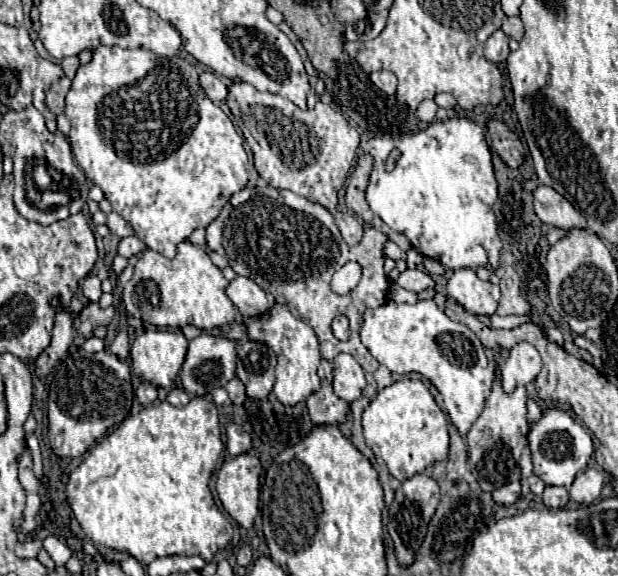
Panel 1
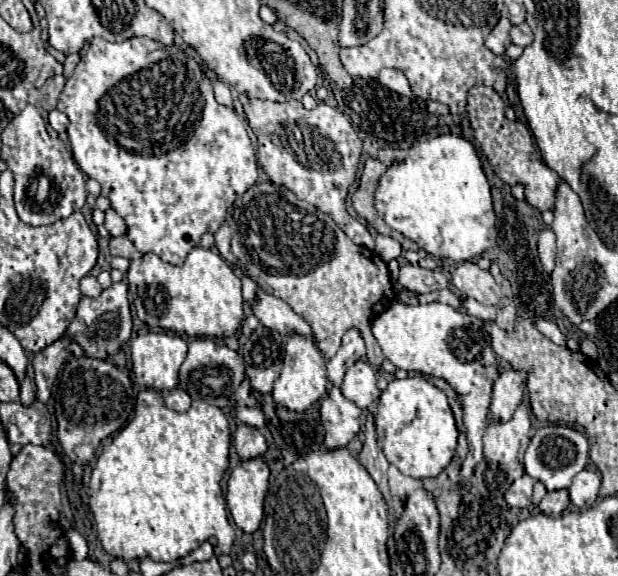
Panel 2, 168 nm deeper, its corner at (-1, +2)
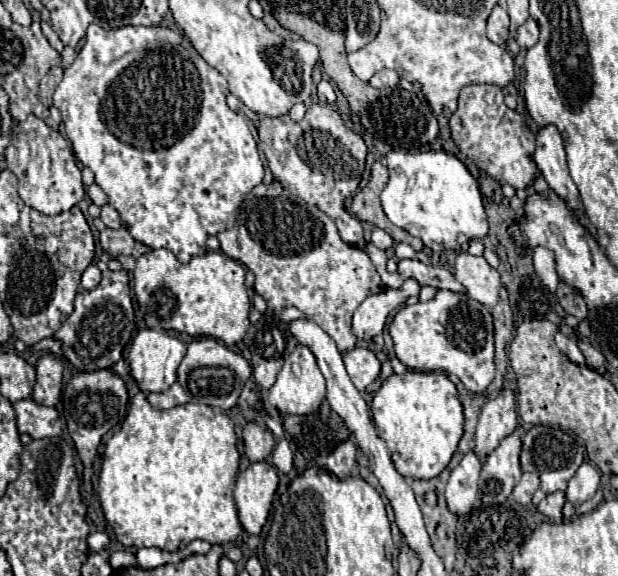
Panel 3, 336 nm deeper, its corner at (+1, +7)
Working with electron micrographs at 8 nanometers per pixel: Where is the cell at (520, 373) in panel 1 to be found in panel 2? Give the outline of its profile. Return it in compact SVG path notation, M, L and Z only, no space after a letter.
M502 370L498 380L494 382L492 404L490 404L490 420L510 420L512 412L520 404L526 386L524 370Z

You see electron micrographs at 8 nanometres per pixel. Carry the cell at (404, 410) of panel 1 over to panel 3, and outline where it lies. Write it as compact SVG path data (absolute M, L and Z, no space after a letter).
M406 371L402 375L390 375L380 389L376 391L372 399L372 419L378 431L378 437L386 441L392 461L398 469L400 475L408 479L434 479L438 477L446 465L450 463L454 451L458 449L458 441L464 433L464 413L462 413L462 403L458 397L456 385L448 379L446 373L418 373L418 371Z

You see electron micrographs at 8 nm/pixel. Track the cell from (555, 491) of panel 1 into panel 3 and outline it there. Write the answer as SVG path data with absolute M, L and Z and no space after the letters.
M556 491L556 493L550 493L550 495L546 495L542 501L540 501L540 505L538 505L538 511L542 513L542 515L546 515L550 521L554 521L554 523L560 523L562 521L562 507L564 507L564 493L560 493L560 491Z

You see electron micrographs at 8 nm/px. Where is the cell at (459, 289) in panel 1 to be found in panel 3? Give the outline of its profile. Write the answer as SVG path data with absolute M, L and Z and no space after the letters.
M460 253L454 263L454 277L466 287L466 293L472 299L488 307L494 307L498 303L498 291L502 285L500 275L486 263L484 257Z

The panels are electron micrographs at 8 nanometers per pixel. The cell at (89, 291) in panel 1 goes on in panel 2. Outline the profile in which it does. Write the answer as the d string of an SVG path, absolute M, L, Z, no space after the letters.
M84 276L84 278L80 280L80 292L82 292L84 296L96 298L96 296L100 296L102 286L100 286L100 282L98 282L96 276Z

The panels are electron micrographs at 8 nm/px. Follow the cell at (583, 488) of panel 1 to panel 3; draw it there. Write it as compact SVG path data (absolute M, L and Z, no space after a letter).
M582 463L582 467L576 471L576 475L568 481L566 489L566 501L572 505L580 505L594 497L594 493L600 487L600 473L592 463Z

